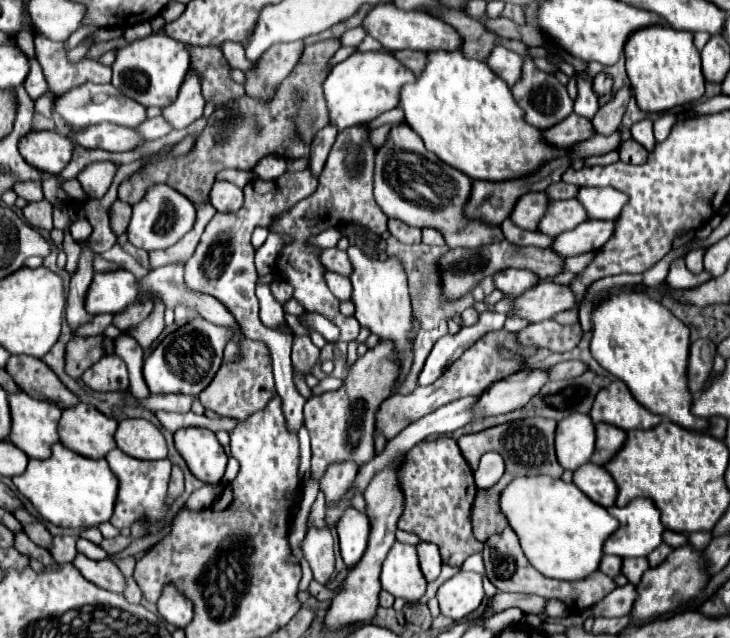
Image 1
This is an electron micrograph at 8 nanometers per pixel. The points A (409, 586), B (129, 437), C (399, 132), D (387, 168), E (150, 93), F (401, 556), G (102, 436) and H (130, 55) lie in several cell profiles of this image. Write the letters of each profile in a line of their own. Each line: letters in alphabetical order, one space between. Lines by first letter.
A F
B
C D
E H
G

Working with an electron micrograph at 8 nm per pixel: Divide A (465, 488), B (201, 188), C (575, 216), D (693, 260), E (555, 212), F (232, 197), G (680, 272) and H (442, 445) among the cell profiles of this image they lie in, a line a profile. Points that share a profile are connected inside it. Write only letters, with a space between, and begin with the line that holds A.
A H
B
C E
D
F
G

